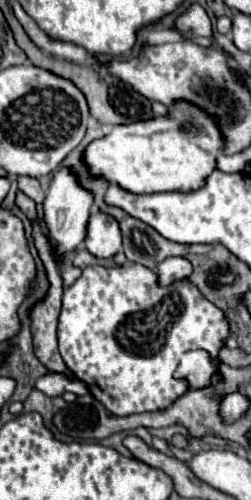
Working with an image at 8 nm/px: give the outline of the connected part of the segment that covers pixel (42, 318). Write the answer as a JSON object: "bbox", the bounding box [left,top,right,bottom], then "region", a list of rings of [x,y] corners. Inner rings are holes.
{"bbox":[17,192,75,378],"region":[[[19,192],[19,196],[17,196],[17,206],[33,220],[33,234],[35,234],[35,246],[37,246],[37,250],[39,250],[39,256],[41,256],[41,260],[43,260],[43,264],[45,264],[45,270],[47,270],[47,276],[49,276],[49,282],[51,282],[51,288],[49,288],[49,294],[47,294],[47,298],[43,300],[43,302],[39,302],[33,310],[31,310],[31,320],[33,320],[33,324],[31,324],[31,332],[33,332],[33,344],[35,344],[35,356],[47,366],[47,370],[49,372],[57,372],[57,374],[65,374],[67,378],[75,378],[73,376],[73,372],[65,366],[65,362],[63,362],[63,358],[61,358],[61,354],[59,354],[59,350],[57,350],[57,318],[59,318],[59,310],[61,310],[61,296],[63,296],[63,280],[61,280],[61,272],[59,272],[59,266],[57,266],[57,262],[55,262],[55,256],[53,256],[53,252],[51,252],[51,246],[49,246],[49,242],[43,238],[43,234],[41,234],[41,230],[39,230],[39,226],[37,226],[37,216],[35,216],[35,202],[33,200],[29,200],[23,192]]]}

